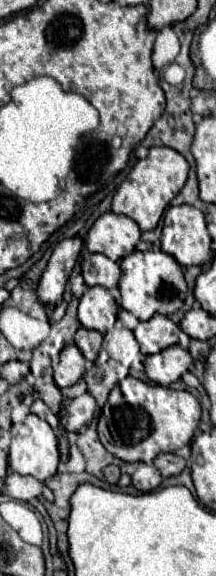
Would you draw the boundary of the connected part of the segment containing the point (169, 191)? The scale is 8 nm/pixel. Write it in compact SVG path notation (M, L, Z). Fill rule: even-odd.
M150 147L146 159L138 161L130 171L128 179L118 187L112 199L112 211L134 219L142 231L150 231L157 227L168 203L180 193L188 177L188 161L170 147Z

